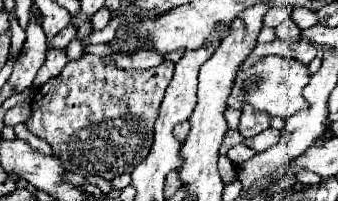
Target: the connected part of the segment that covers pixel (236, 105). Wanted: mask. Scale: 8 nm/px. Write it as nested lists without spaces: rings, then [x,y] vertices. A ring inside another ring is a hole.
[[[265,56],[257,64],[243,68],[237,68],[235,84],[229,94],[227,110],[243,110],[245,106],[251,106],[257,112],[265,112],[269,116],[281,116],[289,118],[299,110],[307,108],[307,102],[303,98],[303,88],[309,84],[309,70],[305,64],[283,58],[283,56]]]

